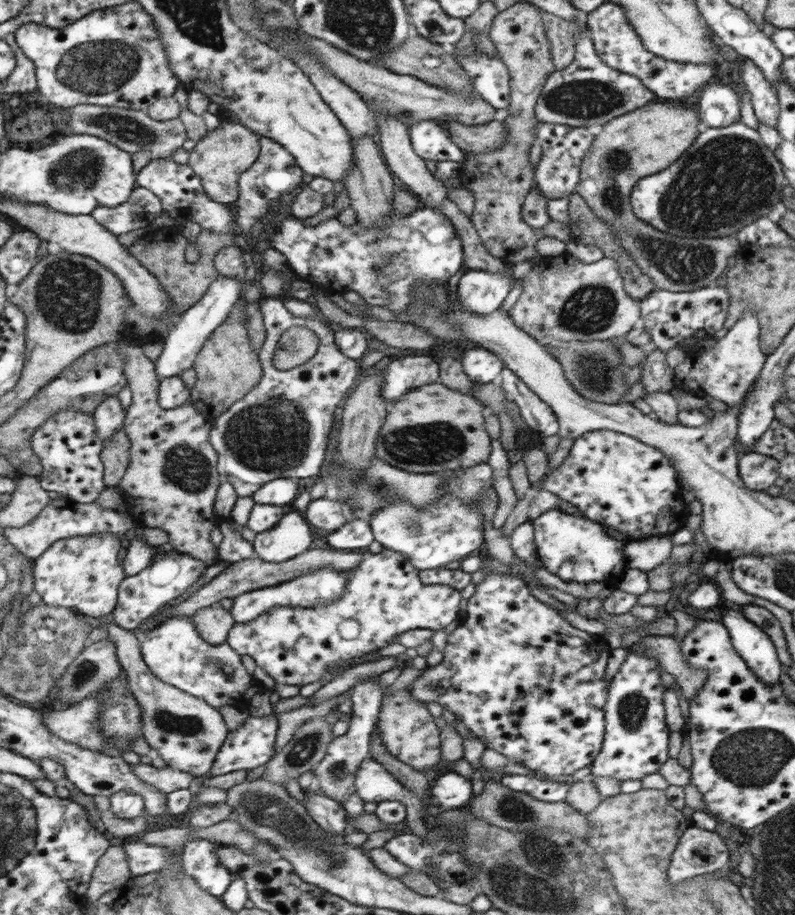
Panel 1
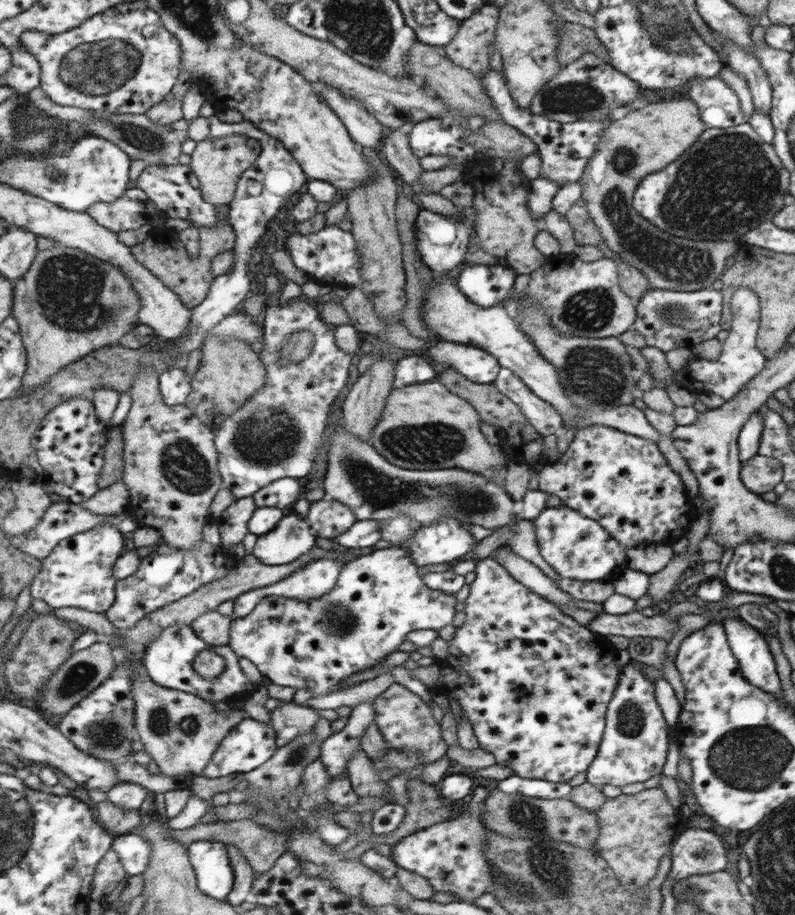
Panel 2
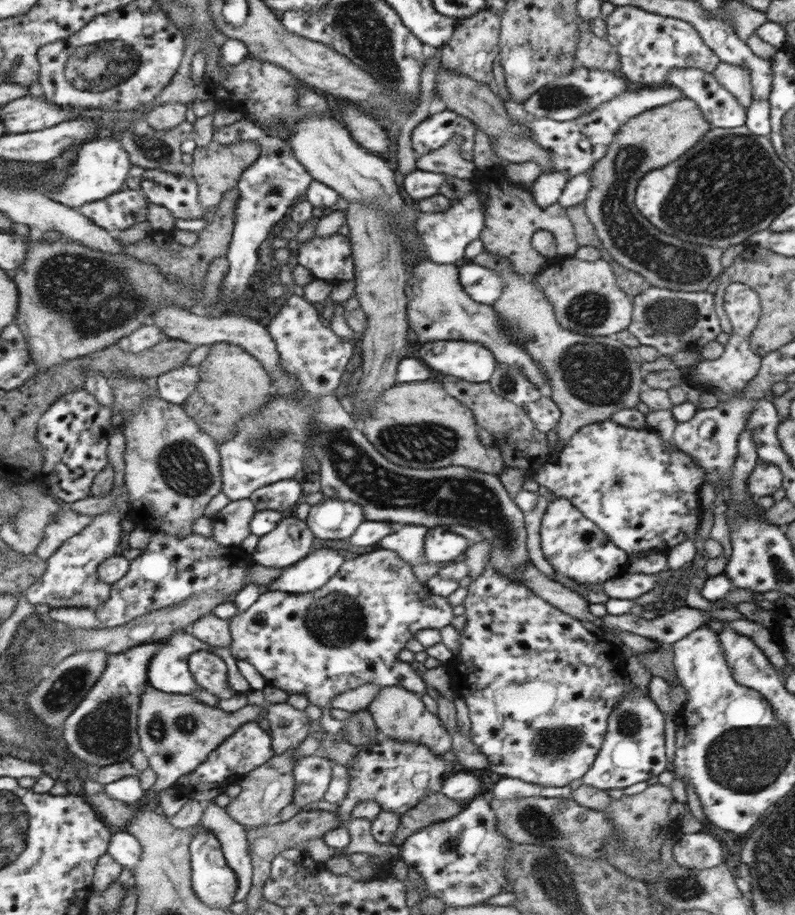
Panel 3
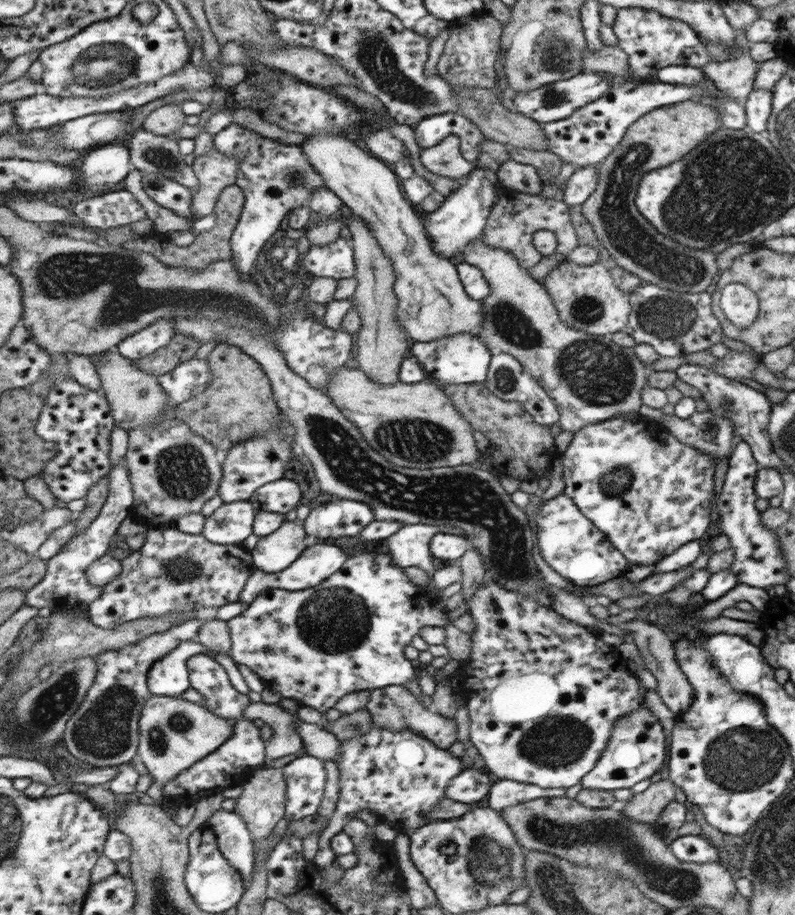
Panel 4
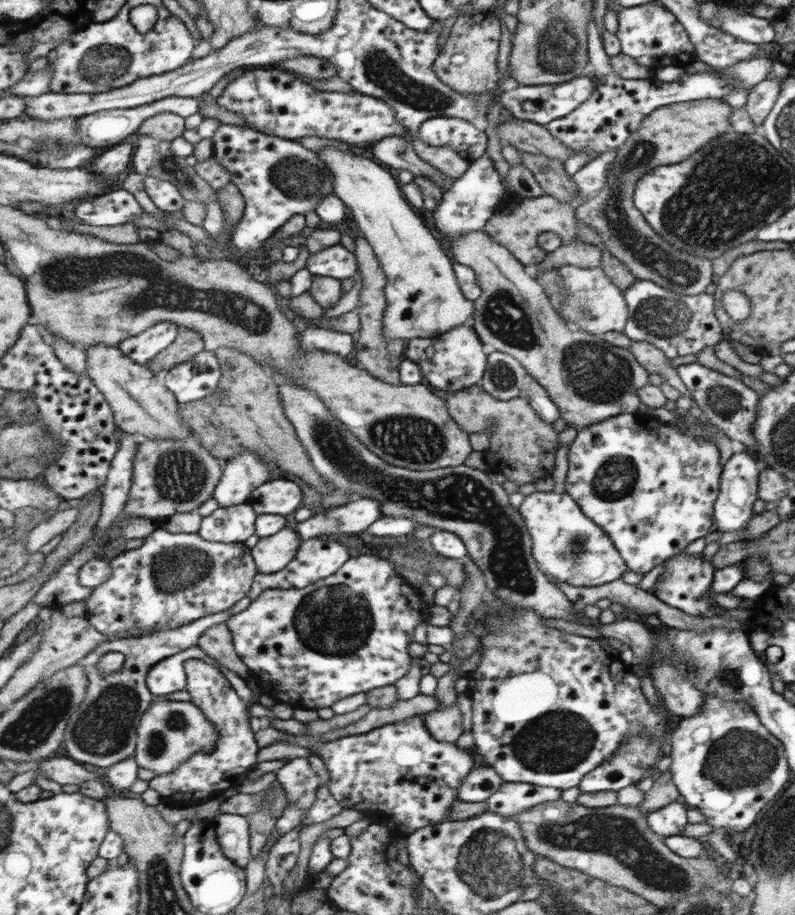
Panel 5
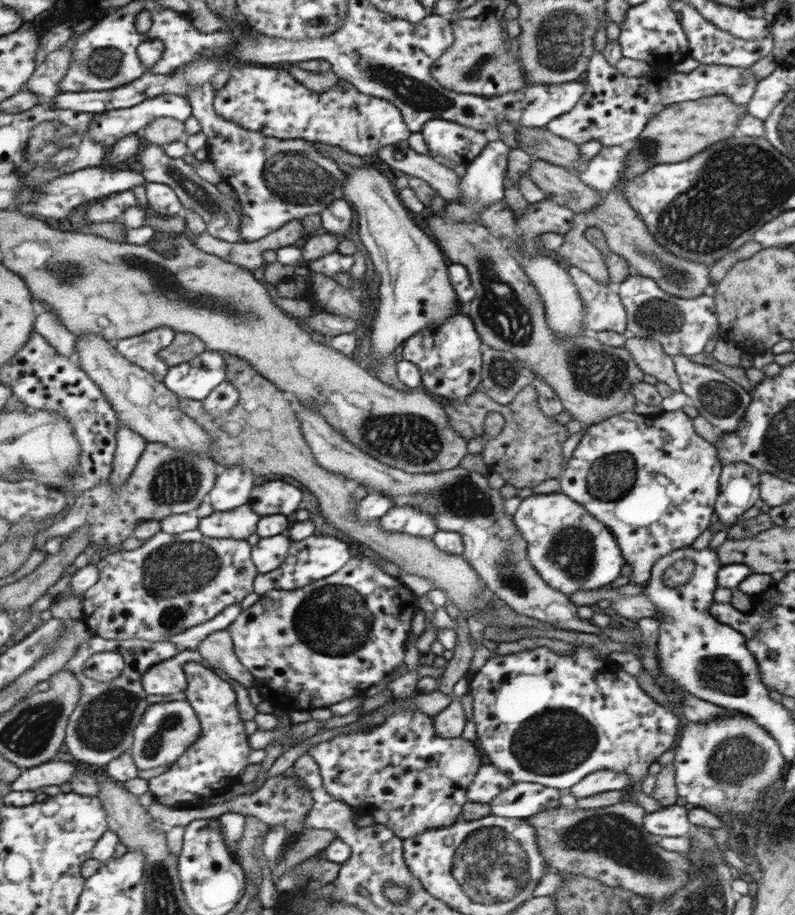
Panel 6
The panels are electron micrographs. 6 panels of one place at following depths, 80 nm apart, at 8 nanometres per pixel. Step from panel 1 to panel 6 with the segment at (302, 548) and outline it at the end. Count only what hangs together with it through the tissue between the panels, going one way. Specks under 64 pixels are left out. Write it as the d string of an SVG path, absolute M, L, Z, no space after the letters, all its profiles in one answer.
M286 533L262 538L257 546L252 548L252 558L257 566L259 574L269 573L281 567L289 556L293 540Z

